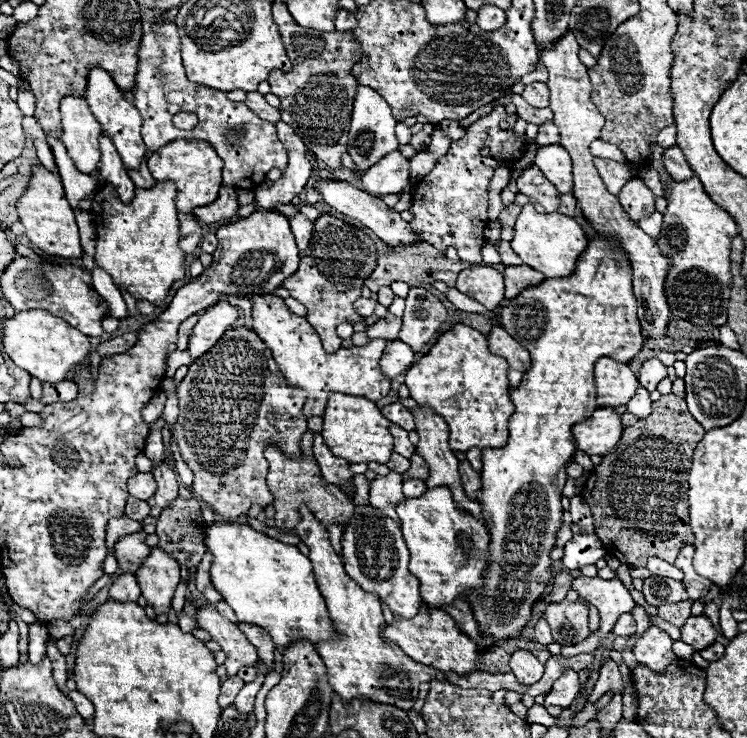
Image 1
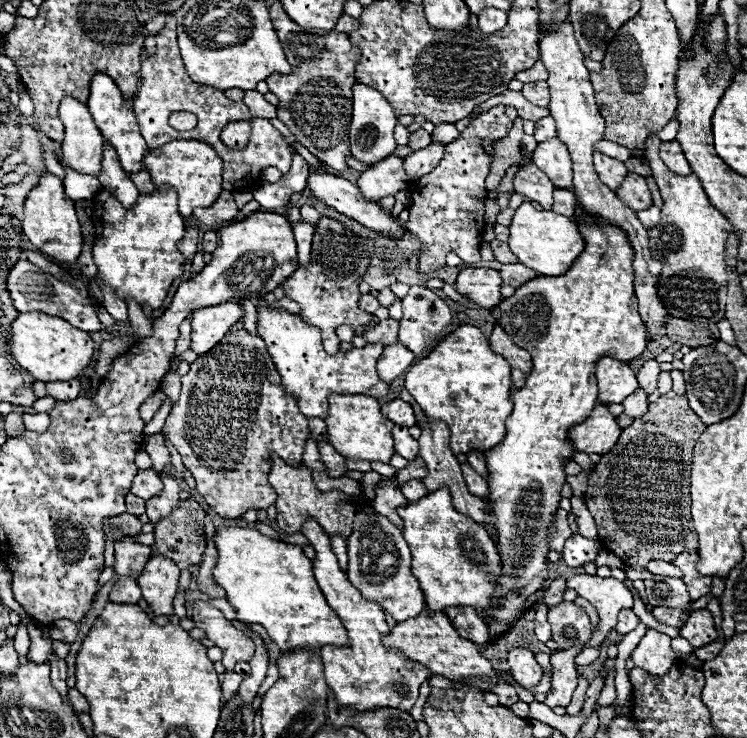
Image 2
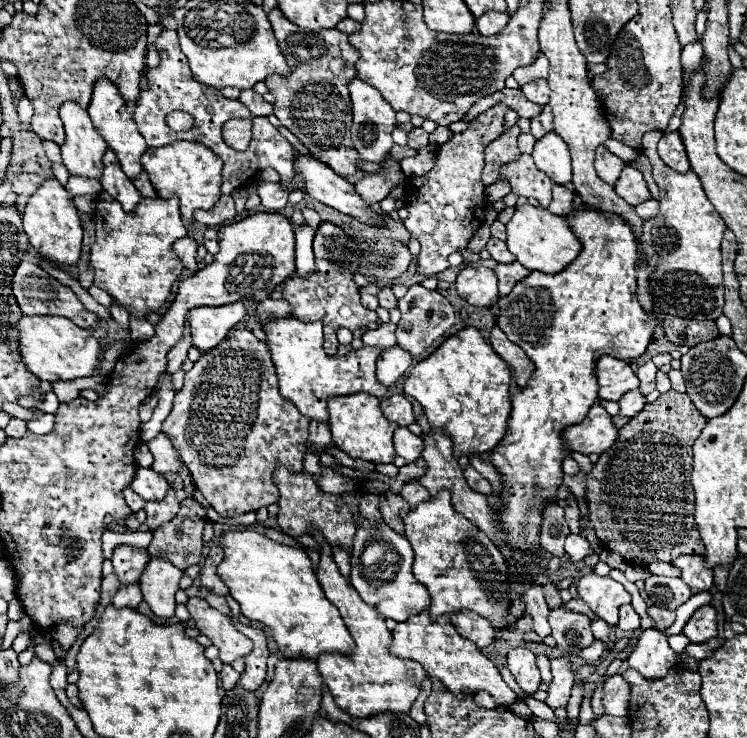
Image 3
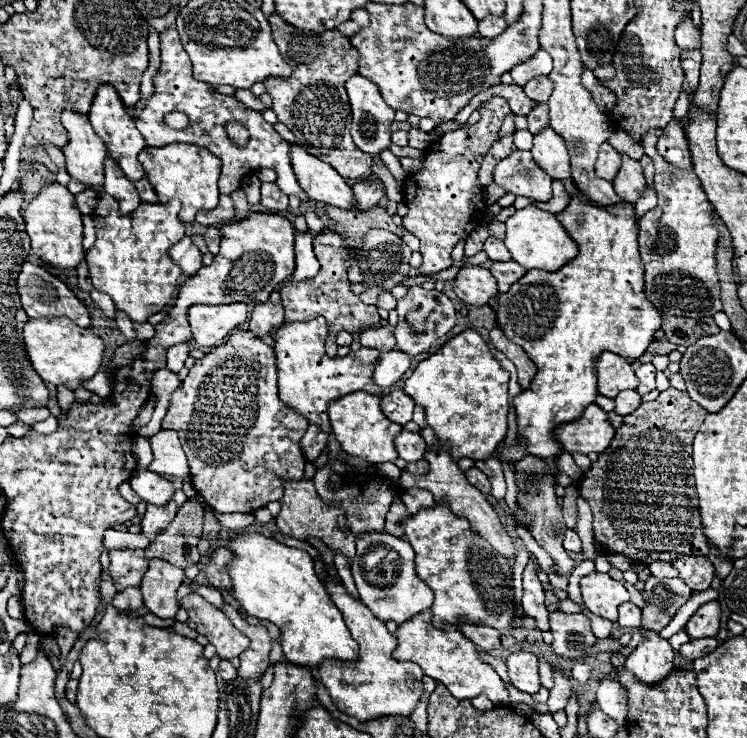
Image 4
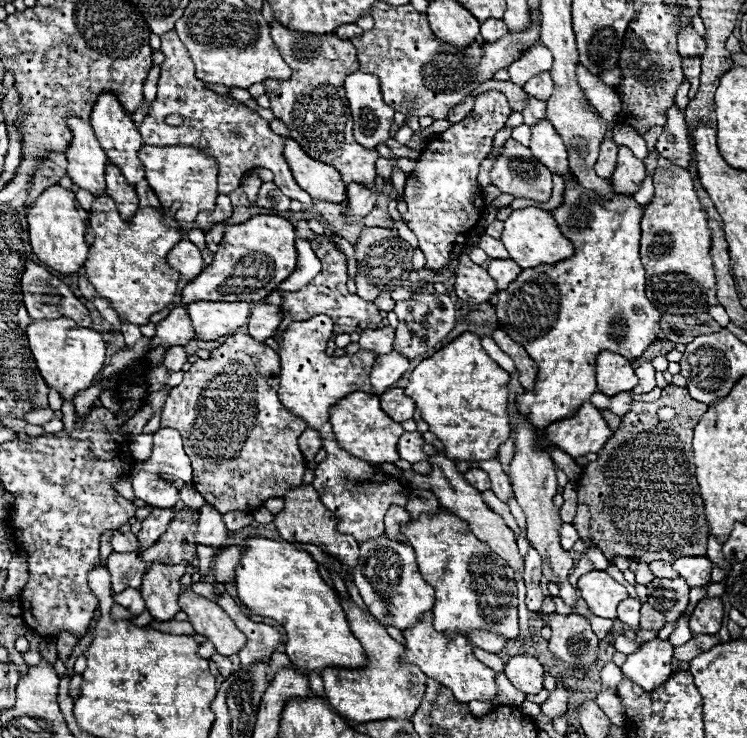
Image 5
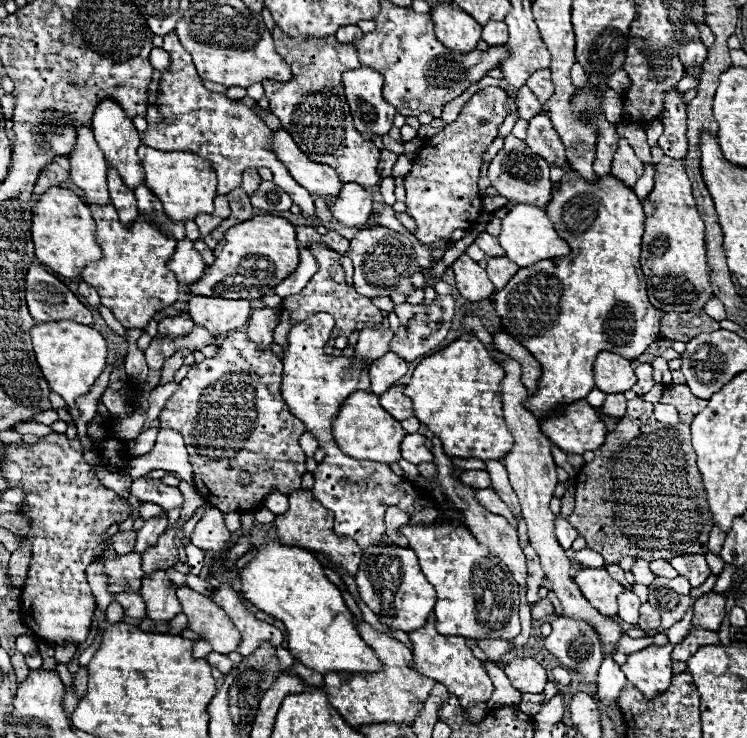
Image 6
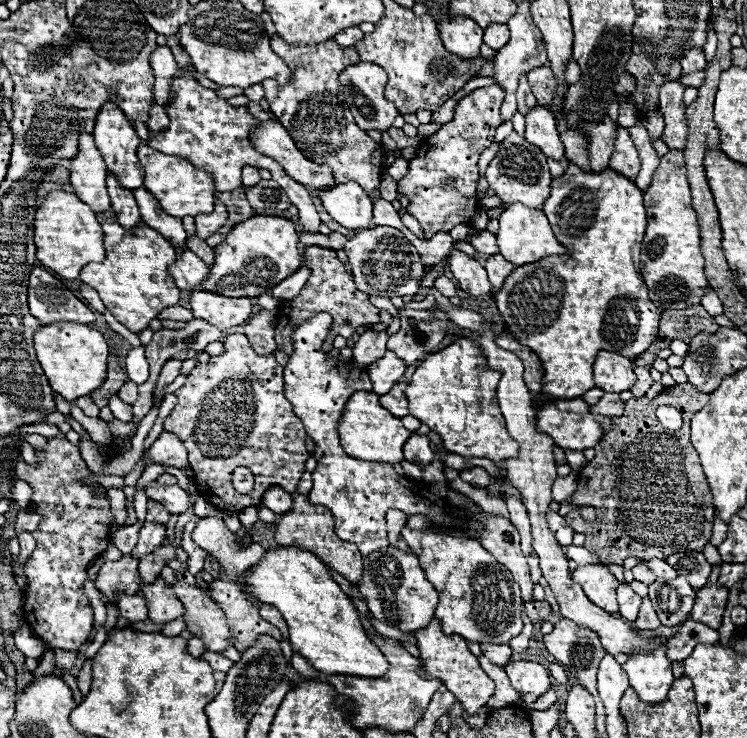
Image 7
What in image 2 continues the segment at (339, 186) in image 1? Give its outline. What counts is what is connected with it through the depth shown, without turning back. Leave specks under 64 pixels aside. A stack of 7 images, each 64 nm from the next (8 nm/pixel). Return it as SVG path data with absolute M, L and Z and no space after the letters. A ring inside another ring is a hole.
M310 166L308 190L310 190L310 194L312 194L314 198L318 198L320 202L324 202L326 206L338 210L340 214L344 214L344 216L348 216L348 218L352 218L352 220L358 220L362 226L366 226L366 228L370 228L370 230L374 230L374 232L380 232L380 234L384 234L384 236L396 236L396 238L402 236L402 224L400 224L392 214L384 212L384 210L378 206L378 202L368 202L366 198L362 198L358 186L352 184L352 182L348 182L348 180L344 180L344 178L340 178L340 176L334 176L334 174L326 172L326 170L316 170L316 168Z

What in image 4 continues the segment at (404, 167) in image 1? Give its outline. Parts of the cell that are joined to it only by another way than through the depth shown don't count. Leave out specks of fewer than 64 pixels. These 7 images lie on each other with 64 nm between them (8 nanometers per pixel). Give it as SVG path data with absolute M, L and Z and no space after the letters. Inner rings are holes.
M360 182L352 186L352 192L356 196L356 208L358 210L370 210L378 204L378 200L384 196L384 186L380 182Z

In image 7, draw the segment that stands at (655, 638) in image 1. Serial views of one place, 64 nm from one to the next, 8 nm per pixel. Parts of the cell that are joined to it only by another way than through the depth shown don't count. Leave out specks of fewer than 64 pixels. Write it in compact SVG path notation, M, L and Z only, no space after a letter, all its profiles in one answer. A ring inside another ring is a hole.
M656 648L648 654L632 654L624 664L630 686L638 698L648 704L662 704L668 698L668 690L674 682L672 662L666 658L664 648Z

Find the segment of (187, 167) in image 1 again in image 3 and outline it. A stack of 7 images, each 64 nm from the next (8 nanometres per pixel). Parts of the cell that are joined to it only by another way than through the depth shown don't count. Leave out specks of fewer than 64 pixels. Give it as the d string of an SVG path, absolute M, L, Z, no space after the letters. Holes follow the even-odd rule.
M172 142L168 146L162 146L156 150L148 148L140 156L140 162L142 162L142 168L148 172L148 178L160 198L168 200L172 196L178 196L182 200L180 214L186 220L192 220L194 210L198 210L198 208L202 208L202 210L214 208L214 204L220 198L222 162L206 146L200 146L196 142Z

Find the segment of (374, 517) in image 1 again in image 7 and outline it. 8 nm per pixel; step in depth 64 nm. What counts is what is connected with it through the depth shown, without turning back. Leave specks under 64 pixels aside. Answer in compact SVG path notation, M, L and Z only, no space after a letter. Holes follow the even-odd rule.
M388 548L364 558L364 574L358 588L376 620L392 628L400 628L402 632L414 632L428 626L438 606L438 594L424 578L418 558L402 550Z

